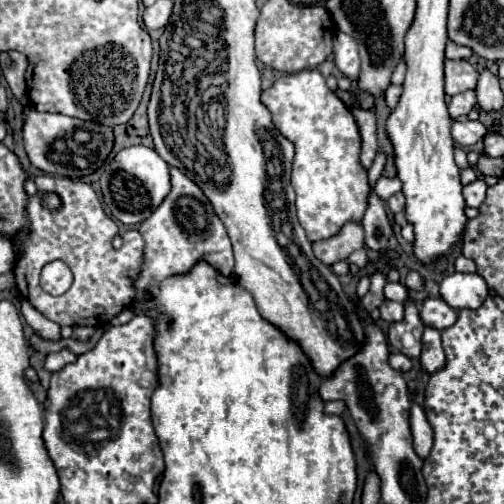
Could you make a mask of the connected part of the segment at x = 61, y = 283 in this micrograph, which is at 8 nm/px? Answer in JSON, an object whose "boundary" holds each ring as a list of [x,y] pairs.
{"boundary":[[[56,259],[52,263],[46,263],[42,267],[42,273],[40,273],[40,285],[50,295],[59,296],[64,294],[68,291],[68,287],[72,285],[70,267],[60,259]]]}

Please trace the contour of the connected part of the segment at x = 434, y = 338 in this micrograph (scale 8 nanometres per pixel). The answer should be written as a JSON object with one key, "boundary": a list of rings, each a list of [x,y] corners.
{"boundary":[[[426,327],[424,335],[422,335],[422,355],[420,355],[420,363],[428,373],[438,371],[440,367],[444,367],[446,363],[446,355],[440,343],[440,331]]]}

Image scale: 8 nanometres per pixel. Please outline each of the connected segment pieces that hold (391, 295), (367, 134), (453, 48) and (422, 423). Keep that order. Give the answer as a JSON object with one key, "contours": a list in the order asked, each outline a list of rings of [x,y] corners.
{"contours":[[[[386,283],[384,293],[386,293],[386,299],[400,301],[400,303],[408,297],[408,289],[406,289],[402,283]]],[[[352,109],[352,115],[360,127],[362,135],[362,165],[368,169],[376,157],[376,117],[372,111]]],[[[448,41],[448,45],[446,45],[446,59],[468,59],[472,55],[474,55],[474,51],[470,47],[460,47],[452,41]]],[[[412,403],[410,427],[412,427],[412,435],[414,435],[414,451],[418,453],[418,457],[426,457],[432,449],[432,427],[426,419],[422,405],[418,405],[418,403]]]]}

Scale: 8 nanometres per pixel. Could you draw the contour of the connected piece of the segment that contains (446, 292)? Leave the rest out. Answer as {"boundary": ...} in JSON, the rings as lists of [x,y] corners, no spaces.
{"boundary":[[[452,273],[440,283],[440,295],[452,309],[476,309],[488,297],[488,285],[478,273]]]}

